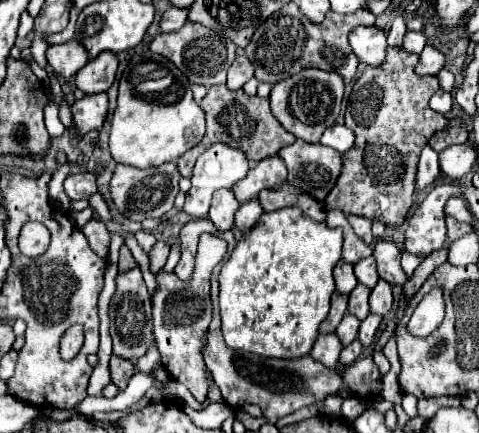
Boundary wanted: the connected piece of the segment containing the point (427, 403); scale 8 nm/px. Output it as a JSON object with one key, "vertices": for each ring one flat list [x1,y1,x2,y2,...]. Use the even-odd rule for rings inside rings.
{"vertices":[[432,397,418,401,418,415,420,417,434,417,440,407,458,407,460,397]]}

